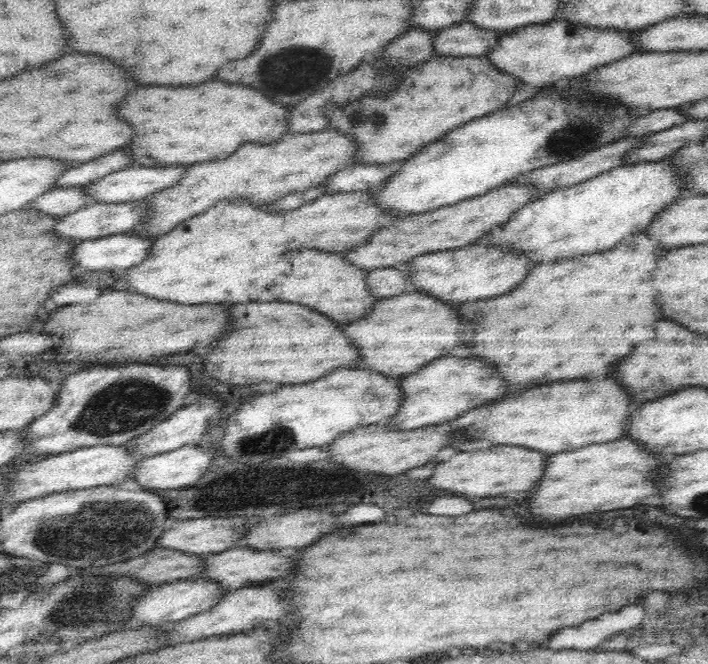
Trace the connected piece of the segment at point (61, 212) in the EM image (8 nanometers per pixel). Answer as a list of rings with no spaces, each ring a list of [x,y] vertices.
[[[58,187],[32,200],[26,210],[40,211],[54,217],[64,217],[93,205],[93,200],[82,187]]]

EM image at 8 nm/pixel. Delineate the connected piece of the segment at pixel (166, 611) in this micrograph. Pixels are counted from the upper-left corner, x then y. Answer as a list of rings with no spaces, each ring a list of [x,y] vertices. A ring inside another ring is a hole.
[[[195,577],[194,579],[180,579],[172,583],[164,583],[160,587],[146,592],[146,596],[140,596],[132,610],[132,618],[124,624],[124,629],[139,629],[144,625],[162,625],[186,620],[194,614],[202,614],[212,610],[225,596],[227,590],[222,589],[216,581]]]

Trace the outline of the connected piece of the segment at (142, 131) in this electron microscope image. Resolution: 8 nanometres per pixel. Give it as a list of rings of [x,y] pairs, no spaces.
[[[206,82],[200,86],[150,86],[130,94],[120,116],[136,130],[128,150],[137,166],[196,165],[228,158],[248,143],[278,142],[288,135],[288,108],[250,86]]]

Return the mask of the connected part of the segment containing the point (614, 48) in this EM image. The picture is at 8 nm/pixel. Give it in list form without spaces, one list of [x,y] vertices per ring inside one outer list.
[[[558,19],[506,33],[485,56],[493,67],[520,79],[523,84],[521,96],[527,98],[543,87],[554,86],[562,89],[570,85],[572,80],[592,72],[594,68],[606,66],[636,53],[634,38],[634,31],[596,29]]]

